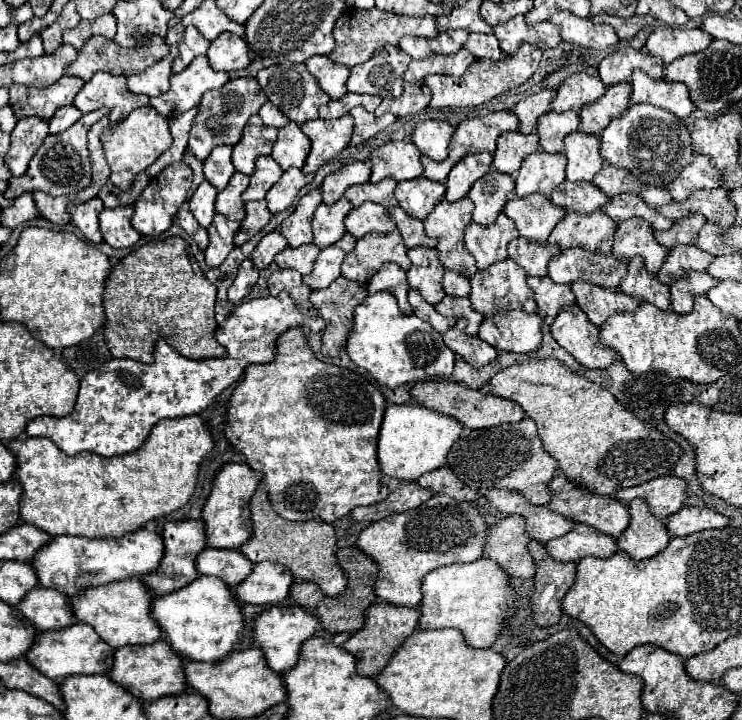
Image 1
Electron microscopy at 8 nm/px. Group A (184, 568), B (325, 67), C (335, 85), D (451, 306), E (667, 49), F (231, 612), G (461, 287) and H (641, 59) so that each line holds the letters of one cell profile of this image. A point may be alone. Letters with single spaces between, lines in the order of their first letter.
A
B C
D
E
F
G
H

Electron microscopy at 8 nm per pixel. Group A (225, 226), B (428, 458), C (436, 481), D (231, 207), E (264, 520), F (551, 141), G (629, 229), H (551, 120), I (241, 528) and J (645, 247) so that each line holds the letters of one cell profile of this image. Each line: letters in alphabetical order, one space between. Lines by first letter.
A
B
C
D
E
F H
G J
I

